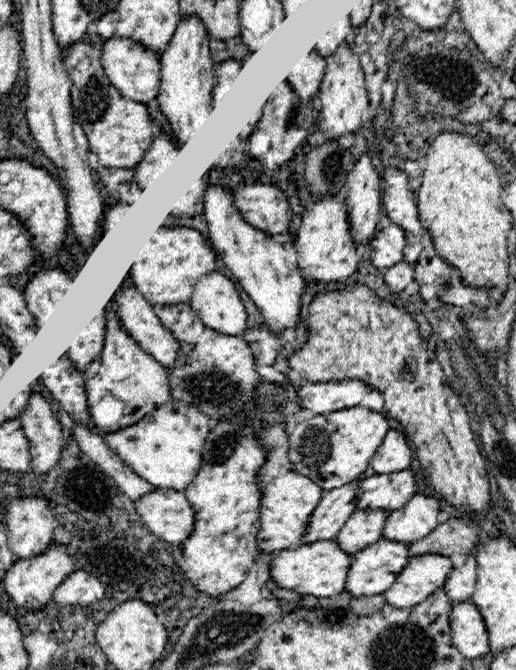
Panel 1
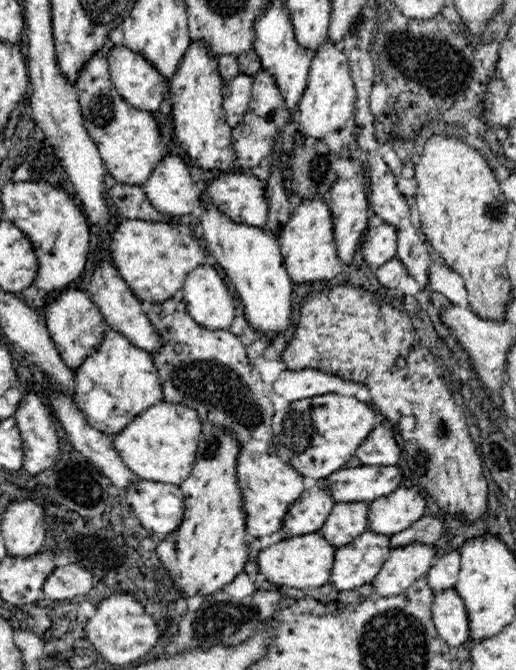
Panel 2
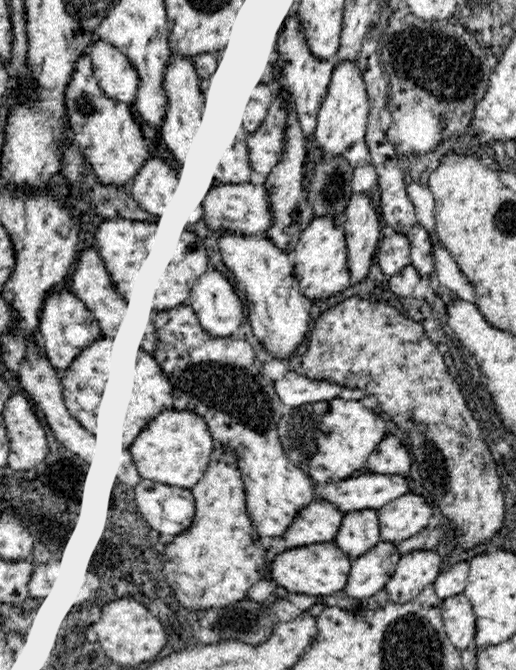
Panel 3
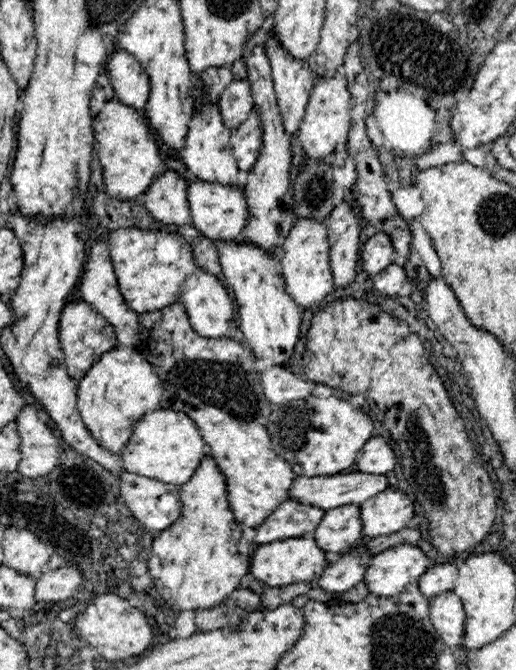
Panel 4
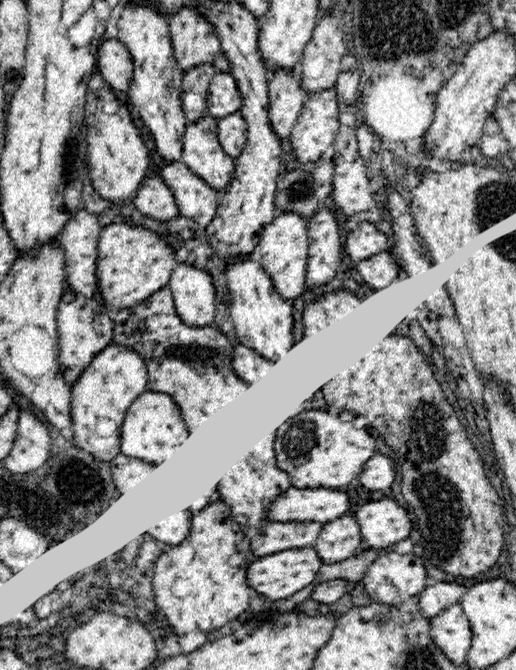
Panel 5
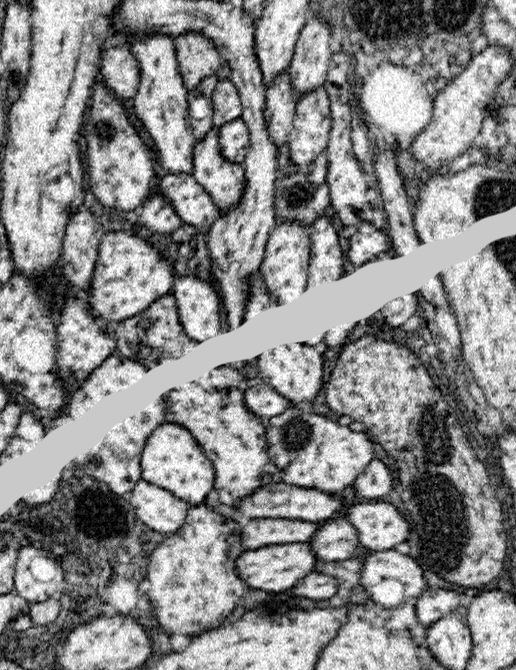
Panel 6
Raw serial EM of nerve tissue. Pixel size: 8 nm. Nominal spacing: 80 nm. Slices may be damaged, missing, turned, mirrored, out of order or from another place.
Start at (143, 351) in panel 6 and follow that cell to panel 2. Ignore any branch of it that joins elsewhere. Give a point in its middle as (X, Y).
(208, 369)

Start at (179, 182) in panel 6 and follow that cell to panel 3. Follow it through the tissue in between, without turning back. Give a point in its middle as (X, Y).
(245, 208)

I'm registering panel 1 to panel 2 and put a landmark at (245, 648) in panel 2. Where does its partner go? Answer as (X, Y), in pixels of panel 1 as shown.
(251, 654)

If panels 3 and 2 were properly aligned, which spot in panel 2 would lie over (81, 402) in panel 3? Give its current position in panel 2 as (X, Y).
(93, 407)

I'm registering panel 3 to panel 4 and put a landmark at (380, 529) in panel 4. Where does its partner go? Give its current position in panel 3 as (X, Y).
(395, 534)

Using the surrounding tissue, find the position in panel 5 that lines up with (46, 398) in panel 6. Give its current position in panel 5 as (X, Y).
(47, 401)

